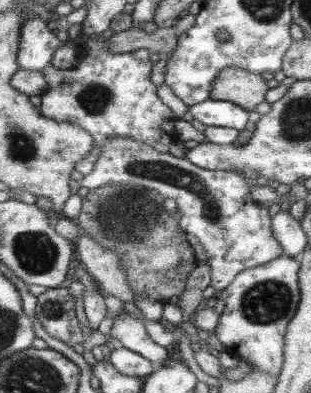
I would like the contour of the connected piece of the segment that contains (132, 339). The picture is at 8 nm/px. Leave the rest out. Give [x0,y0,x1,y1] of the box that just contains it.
[109,313,170,372]

